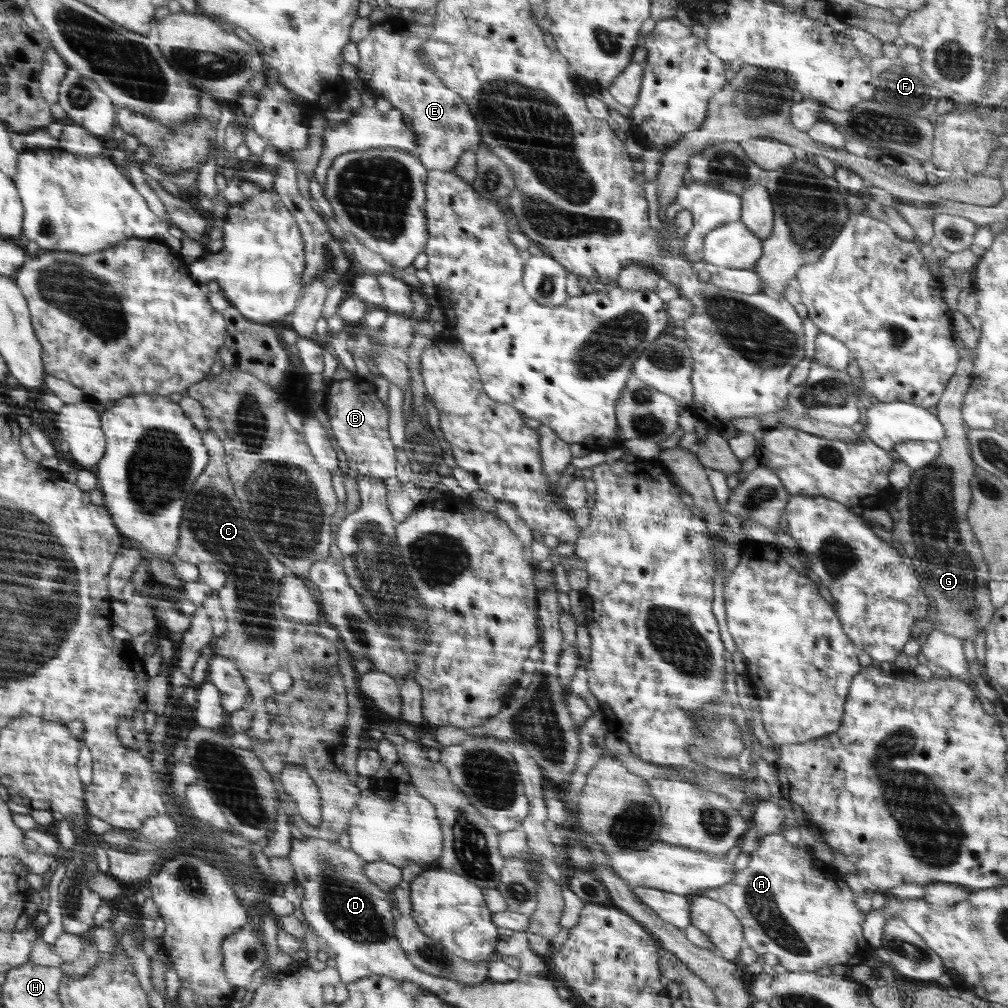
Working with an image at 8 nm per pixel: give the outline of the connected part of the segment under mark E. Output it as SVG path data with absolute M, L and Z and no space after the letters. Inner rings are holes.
M400 17L386 18L381 23L373 23L366 37L357 43L360 62L355 68L359 76L359 85L363 90L376 99L388 100L394 109L401 110L410 117L410 124L413 130L416 130L418 138L418 150L414 153L422 159L422 162L432 170L452 171L458 164L462 152L468 148L475 151L482 140L474 116L468 110L468 103L464 102L464 98L456 91L450 90L441 78L436 78L432 67L426 65L417 55L421 44L428 40L433 30L433 24L420 25L415 20L402 20Z

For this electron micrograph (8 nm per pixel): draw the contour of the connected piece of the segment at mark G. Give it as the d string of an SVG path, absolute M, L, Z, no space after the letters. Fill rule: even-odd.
M966 346L962 347L965 348L964 357L959 357L955 373L936 406L936 416L945 430L945 437L939 441L939 455L928 464L930 470L922 470L922 480L918 480L918 486L912 482L907 486L910 490L910 524L917 552L915 559L904 556L903 561L918 573L923 591L935 600L936 622L930 630L973 642L988 626L995 608L987 587L991 579L989 566L967 519L972 502L969 482L977 466L971 457L968 428L962 420L961 407L975 366Z

